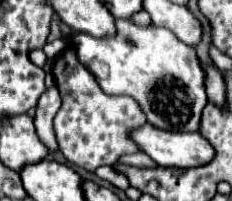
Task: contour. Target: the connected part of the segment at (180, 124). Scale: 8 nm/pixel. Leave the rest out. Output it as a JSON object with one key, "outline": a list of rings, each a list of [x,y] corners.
{"outline":[[[116,19],[116,35],[92,37],[74,33],[72,45],[78,61],[96,77],[108,95],[128,95],[144,111],[148,123],[166,131],[198,131],[200,113],[208,103],[204,71],[192,47],[178,41],[168,29],[136,25],[130,19]]]}

